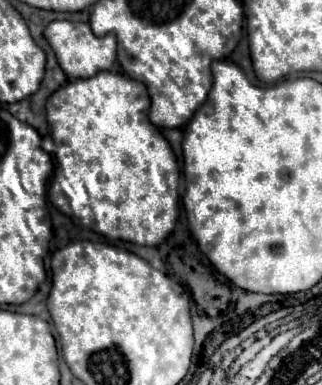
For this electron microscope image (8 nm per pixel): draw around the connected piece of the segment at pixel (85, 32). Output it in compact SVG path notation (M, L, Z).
M52 21L44 29L44 37L56 53L58 65L66 73L70 81L94 77L94 73L108 71L116 61L116 37L110 33L106 37L96 37L88 23L74 23L74 21Z

